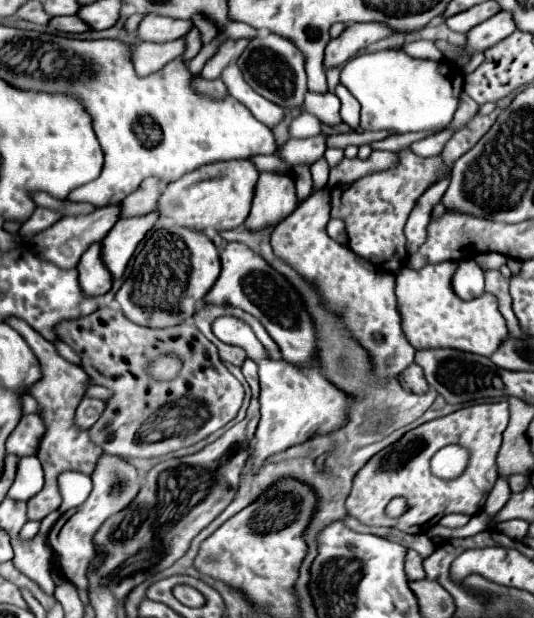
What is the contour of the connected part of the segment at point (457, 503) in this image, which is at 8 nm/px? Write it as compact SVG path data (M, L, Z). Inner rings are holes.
M494 402L494 404L476 404L462 410L456 410L448 416L430 420L410 432L406 432L398 442L380 450L372 456L354 476L352 492L346 498L348 514L358 518L362 524L368 526L390 526L398 528L408 534L424 532L426 522L440 514L474 514L478 508L484 506L496 478L498 478L498 464L496 456L502 446L502 432L508 426L508 402ZM446 444L466 446L470 452L468 466L464 474L454 480L440 480L430 472L430 458ZM394 496L408 498L410 510L400 518L386 516L385 508Z

